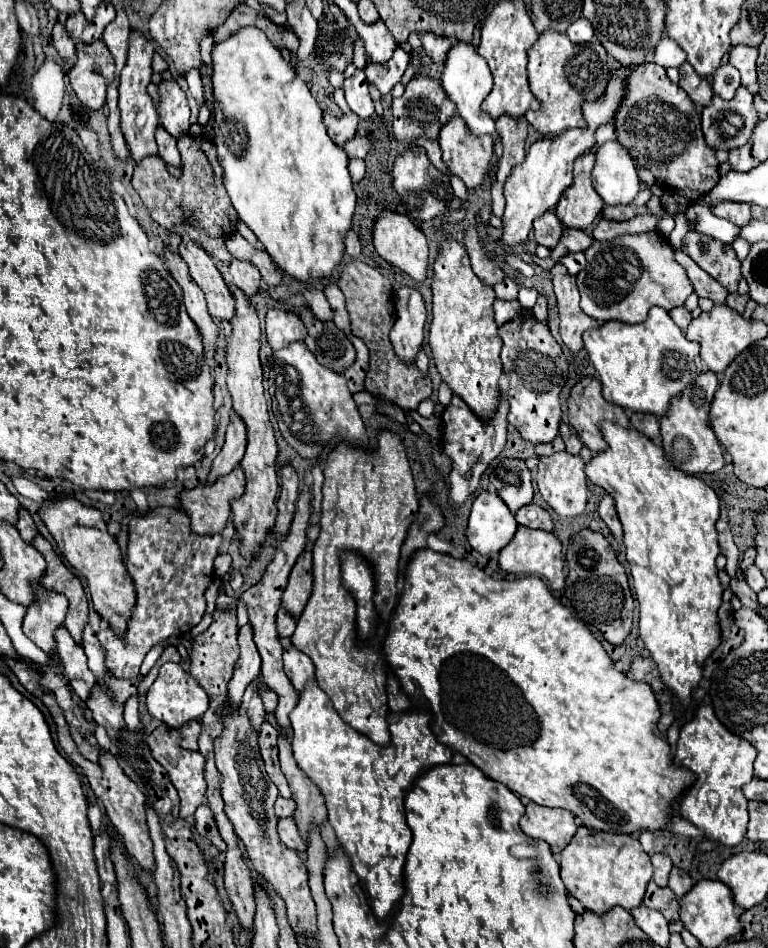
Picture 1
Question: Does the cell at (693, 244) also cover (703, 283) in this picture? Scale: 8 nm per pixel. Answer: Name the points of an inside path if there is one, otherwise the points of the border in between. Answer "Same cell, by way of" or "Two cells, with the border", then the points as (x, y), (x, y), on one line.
Two cells, with the border (682, 250), (691, 256), (701, 268), (705, 269), (708, 275), (716, 279), (720, 285), (726, 287), (729, 293)

